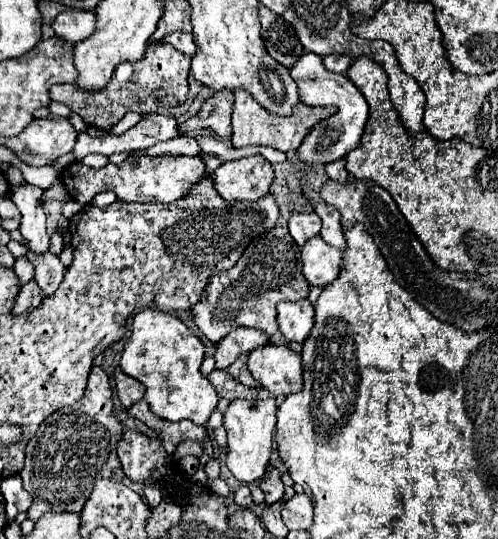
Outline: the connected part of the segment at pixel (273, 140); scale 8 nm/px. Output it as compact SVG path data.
M234 92L234 114L232 114L232 146L234 148L244 148L244 146L270 146L274 150L280 150L284 154L288 152L296 152L302 144L302 140L310 134L310 130L324 118L330 118L336 108L310 108L306 104L298 104L298 108L294 108L294 116L290 118L280 118L280 116L270 116L264 108L258 106L258 102L254 102L254 98L248 92Z

